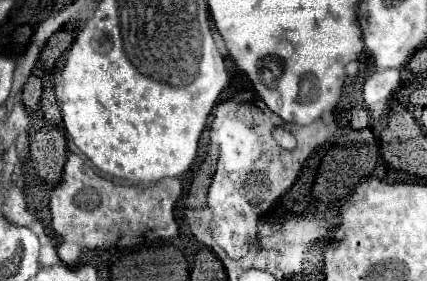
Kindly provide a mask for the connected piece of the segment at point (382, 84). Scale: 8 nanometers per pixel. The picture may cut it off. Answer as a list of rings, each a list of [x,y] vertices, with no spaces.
[[[388,69],[388,71],[376,71],[366,83],[364,83],[364,101],[368,105],[378,103],[386,99],[398,85],[400,73],[398,69]]]

